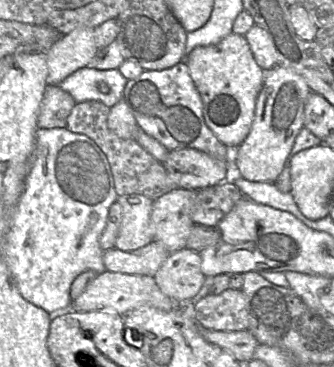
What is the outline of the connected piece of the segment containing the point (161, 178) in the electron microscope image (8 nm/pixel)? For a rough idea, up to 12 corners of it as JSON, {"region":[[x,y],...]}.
{"region":[[76,103],[66,128],[106,155],[118,196],[152,201],[178,188],[134,139],[107,125],[110,108]]}

